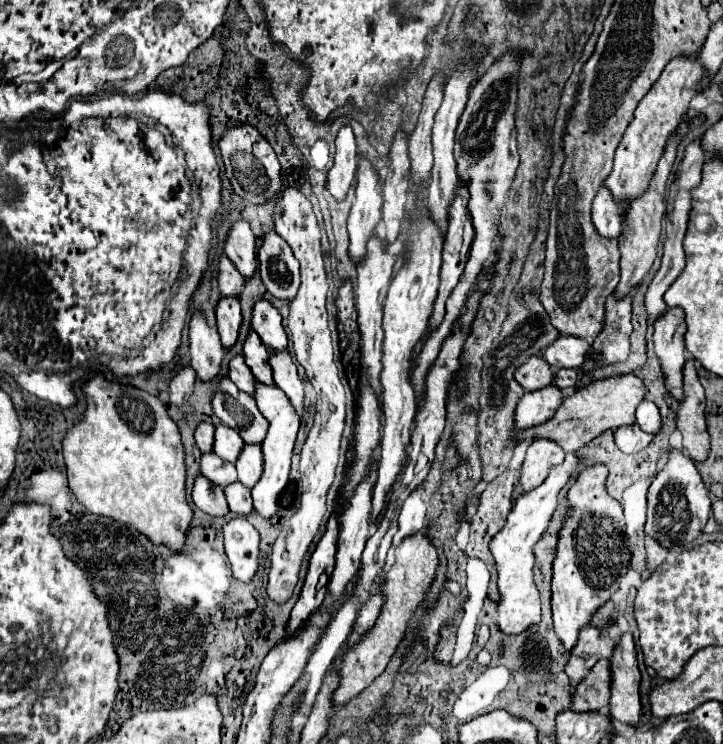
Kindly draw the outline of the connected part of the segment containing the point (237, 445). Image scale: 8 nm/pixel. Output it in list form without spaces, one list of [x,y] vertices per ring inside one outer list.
[[[217,424],[215,426],[215,442],[213,442],[213,452],[217,456],[221,456],[227,462],[235,462],[239,452],[243,448],[243,440],[241,436],[237,436],[237,432],[225,424]]]

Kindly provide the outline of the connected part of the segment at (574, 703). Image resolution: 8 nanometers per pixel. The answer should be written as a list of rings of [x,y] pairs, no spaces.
[[[599,660],[595,668],[589,670],[585,680],[577,684],[571,692],[571,710],[587,712],[599,710],[609,704],[609,660]]]

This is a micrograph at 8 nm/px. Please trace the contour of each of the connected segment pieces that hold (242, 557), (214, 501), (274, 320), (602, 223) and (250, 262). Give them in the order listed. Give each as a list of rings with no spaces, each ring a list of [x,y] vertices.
[[[237,516],[223,526],[223,542],[233,568],[233,576],[249,582],[257,570],[259,532],[247,522],[245,516]]]
[[[203,474],[195,476],[195,484],[193,484],[191,496],[193,496],[195,506],[199,510],[207,512],[209,516],[225,516],[225,514],[229,514],[223,488],[217,488],[217,486],[209,484],[209,480],[205,480]]]
[[[257,300],[251,312],[251,326],[261,336],[263,344],[271,350],[287,350],[287,334],[281,324],[281,314],[267,300]]]
[[[601,186],[593,200],[593,210],[591,210],[591,220],[595,230],[603,238],[619,238],[623,210],[625,208],[621,208],[621,204],[613,200],[611,192],[605,186]]]
[[[237,220],[231,224],[231,230],[227,232],[227,238],[225,238],[223,252],[233,260],[233,264],[241,272],[241,276],[245,276],[245,278],[253,276],[253,272],[257,268],[255,236],[245,220]]]

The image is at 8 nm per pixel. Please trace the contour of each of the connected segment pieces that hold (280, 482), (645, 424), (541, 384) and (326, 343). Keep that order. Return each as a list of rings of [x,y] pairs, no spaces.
[[[255,382],[255,394],[253,396],[257,402],[257,408],[261,410],[261,414],[269,422],[269,430],[267,430],[265,440],[261,442],[261,446],[263,446],[263,476],[251,488],[251,494],[253,494],[255,510],[265,518],[273,518],[273,516],[277,516],[277,498],[289,480],[291,454],[293,454],[293,444],[297,438],[301,418],[297,416],[297,410],[293,408],[293,404],[289,404],[285,392],[281,392],[281,388],[277,388],[277,384]]]
[[[643,400],[643,402],[637,406],[635,418],[637,418],[637,426],[639,426],[643,432],[657,434],[659,428],[661,428],[659,408],[657,408],[653,402],[649,402],[649,400]]]
[[[533,356],[525,364],[521,364],[521,368],[517,368],[515,380],[527,392],[541,390],[553,382],[553,370],[549,368],[549,364],[545,364],[545,360],[541,356]]]
[[[285,188],[279,194],[275,210],[273,210],[273,224],[275,224],[275,232],[287,240],[287,244],[295,252],[295,258],[301,264],[301,286],[299,286],[297,296],[289,304],[287,328],[293,338],[293,350],[295,350],[297,362],[305,368],[307,380],[313,384],[317,392],[313,428],[309,430],[307,440],[301,450],[301,506],[299,506],[299,512],[283,524],[281,534],[275,540],[273,554],[271,554],[267,594],[275,602],[285,602],[293,594],[303,556],[311,540],[319,532],[319,526],[327,512],[325,496],[335,476],[335,468],[339,460],[339,444],[341,444],[341,434],[345,426],[345,392],[337,376],[337,366],[333,362],[333,344],[331,344],[331,332],[329,332],[327,310],[325,310],[325,296],[327,296],[329,284],[327,284],[327,274],[323,268],[323,254],[321,254],[321,244],[319,244],[321,232],[319,232],[311,202],[297,188]]]

